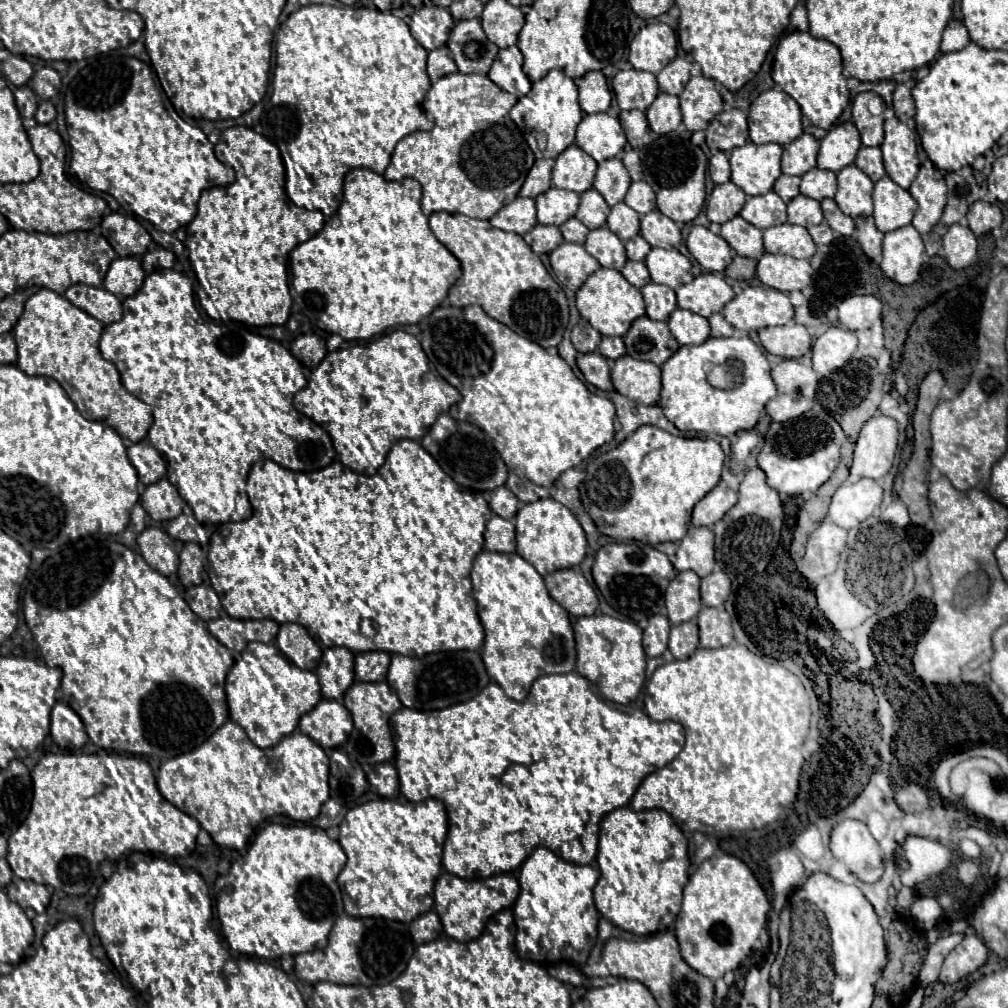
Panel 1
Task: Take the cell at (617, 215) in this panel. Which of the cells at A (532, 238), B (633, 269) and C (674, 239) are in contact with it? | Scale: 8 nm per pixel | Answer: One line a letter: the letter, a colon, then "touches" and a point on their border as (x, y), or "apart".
A: apart
B: apart
C: touches (639, 224)

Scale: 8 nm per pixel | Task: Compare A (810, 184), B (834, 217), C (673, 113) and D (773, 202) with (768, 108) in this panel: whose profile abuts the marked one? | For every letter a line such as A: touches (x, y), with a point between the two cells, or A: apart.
A: apart
B: apart
C: apart
D: apart

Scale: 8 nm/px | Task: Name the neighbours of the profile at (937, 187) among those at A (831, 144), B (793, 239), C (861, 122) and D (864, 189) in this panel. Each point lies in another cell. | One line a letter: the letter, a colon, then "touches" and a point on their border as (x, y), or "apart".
A: apart
B: apart
C: apart
D: apart

